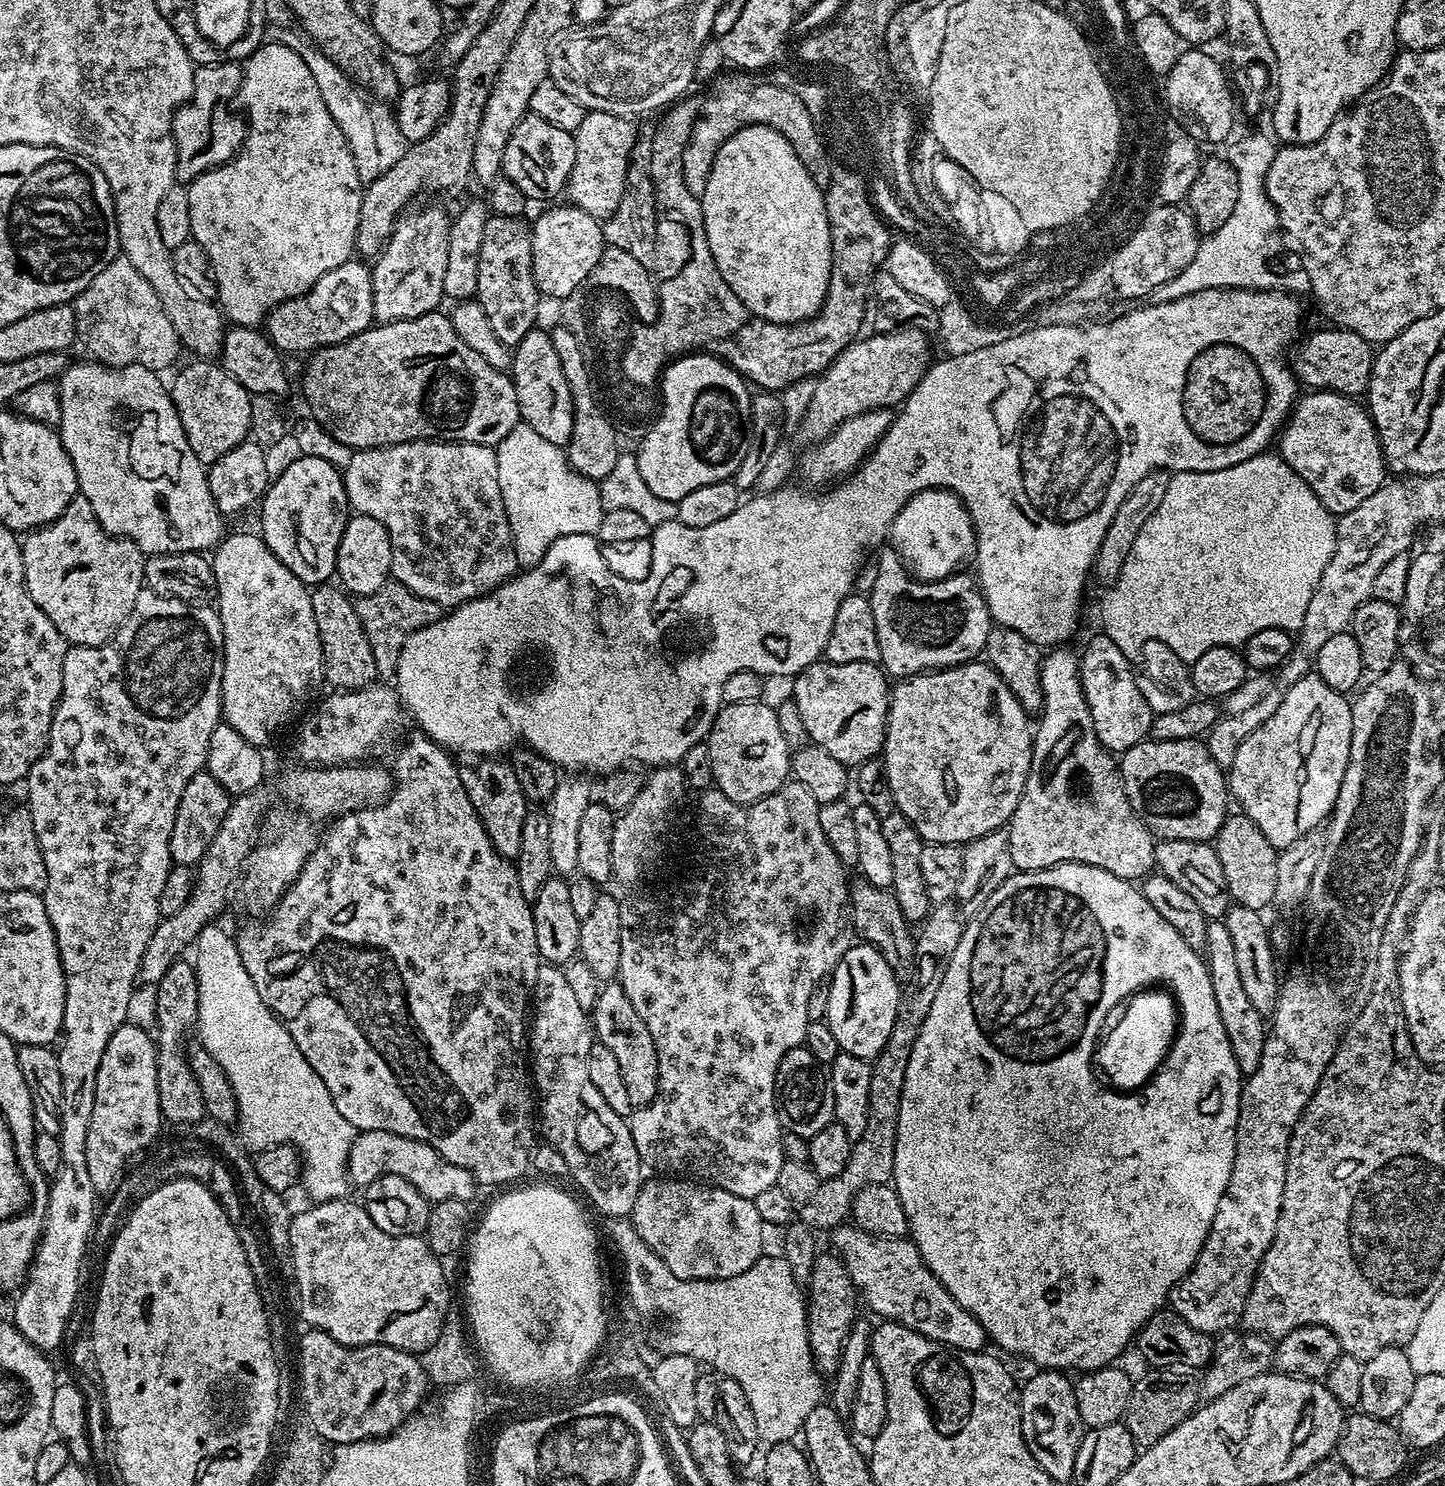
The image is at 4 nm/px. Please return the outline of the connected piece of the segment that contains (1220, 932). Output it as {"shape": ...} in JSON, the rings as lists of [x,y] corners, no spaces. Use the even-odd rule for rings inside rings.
{"shape":[[[1209,919],[1203,955],[1206,957],[1210,986],[1214,986],[1214,1002],[1218,1002],[1218,1014],[1222,1018],[1226,1038],[1230,1042],[1241,1073],[1250,1074],[1258,1070],[1258,1062],[1262,1062],[1266,1020],[1258,1010],[1254,1010],[1254,1002],[1250,1002],[1250,997],[1246,995],[1246,990],[1242,987],[1242,977],[1238,975],[1234,945],[1232,945],[1230,933],[1226,931],[1223,919]]]}

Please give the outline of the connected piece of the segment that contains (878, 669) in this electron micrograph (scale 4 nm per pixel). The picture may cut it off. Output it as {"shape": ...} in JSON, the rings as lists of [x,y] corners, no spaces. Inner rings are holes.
{"shape":[[[817,662],[811,664],[809,668],[803,668],[800,675],[795,677],[793,684],[796,685],[793,686],[790,696],[798,706],[798,714],[802,714],[802,726],[806,726],[811,743],[822,746],[822,750],[834,754],[834,758],[838,758],[838,762],[849,766],[865,764],[867,760],[875,760],[881,755],[884,747],[884,734],[888,730],[890,680],[879,663],[830,664]]]}

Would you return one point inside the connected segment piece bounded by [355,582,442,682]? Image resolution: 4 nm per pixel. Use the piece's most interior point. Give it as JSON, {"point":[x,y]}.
{"point":[389,616]}

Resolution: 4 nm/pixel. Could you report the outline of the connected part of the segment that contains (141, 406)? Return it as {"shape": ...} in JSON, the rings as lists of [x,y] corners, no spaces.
{"shape":[[[87,362],[88,364],[69,363],[68,368],[58,377],[60,385],[60,405],[62,406],[62,418],[58,425],[60,440],[64,443],[66,454],[71,458],[76,471],[76,486],[79,495],[85,496],[103,528],[112,536],[134,542],[140,547],[140,551],[148,556],[157,556],[167,552],[203,552],[215,549],[225,535],[225,517],[220,515],[218,506],[214,506],[214,498],[210,498],[210,486],[208,485],[208,473],[205,465],[190,450],[190,442],[186,442],[186,434],[182,430],[182,422],[178,418],[176,408],[172,404],[169,389],[159,380],[157,373],[151,368],[143,368],[137,364],[127,364],[124,368],[114,368],[99,362]]]}

